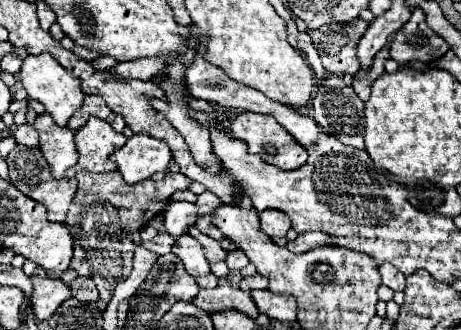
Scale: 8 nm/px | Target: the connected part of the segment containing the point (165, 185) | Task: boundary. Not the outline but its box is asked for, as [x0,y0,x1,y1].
[77,172,191,228]

